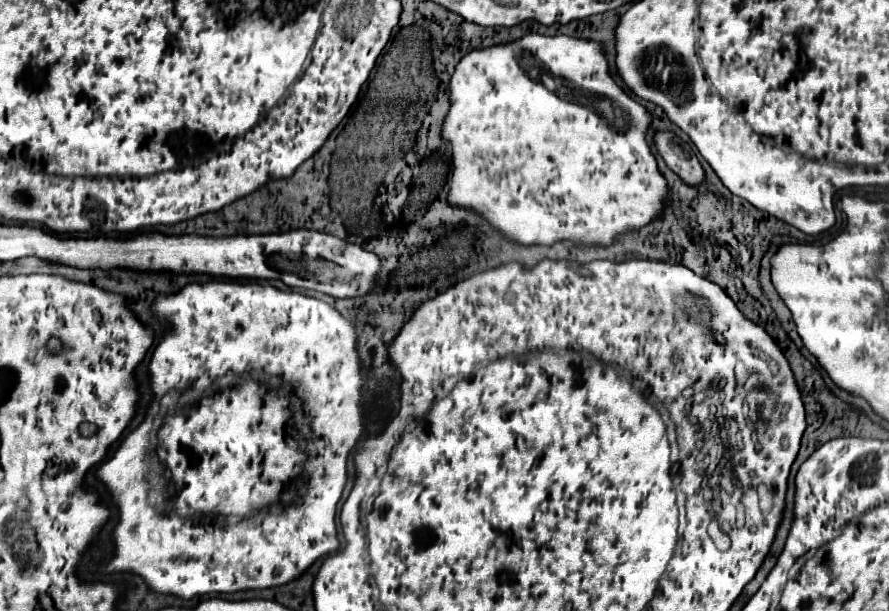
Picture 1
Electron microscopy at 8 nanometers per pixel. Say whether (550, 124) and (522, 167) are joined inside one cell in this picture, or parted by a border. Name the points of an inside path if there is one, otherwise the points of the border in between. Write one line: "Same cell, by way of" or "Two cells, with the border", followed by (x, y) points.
Same cell, by way of (531, 168)

